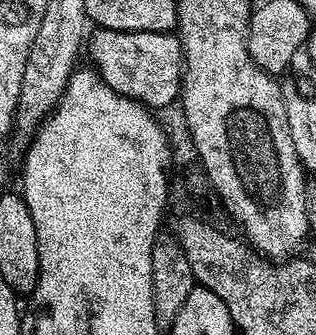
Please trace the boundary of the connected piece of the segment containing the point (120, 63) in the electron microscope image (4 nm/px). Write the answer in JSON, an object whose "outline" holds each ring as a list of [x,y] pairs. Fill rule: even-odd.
{"outline":[[[97,28],[94,33],[87,40],[87,56],[89,52],[92,67],[111,90],[139,101],[150,110],[165,108],[180,97],[181,78],[185,71],[180,35],[173,32],[124,32],[110,28]]]}

